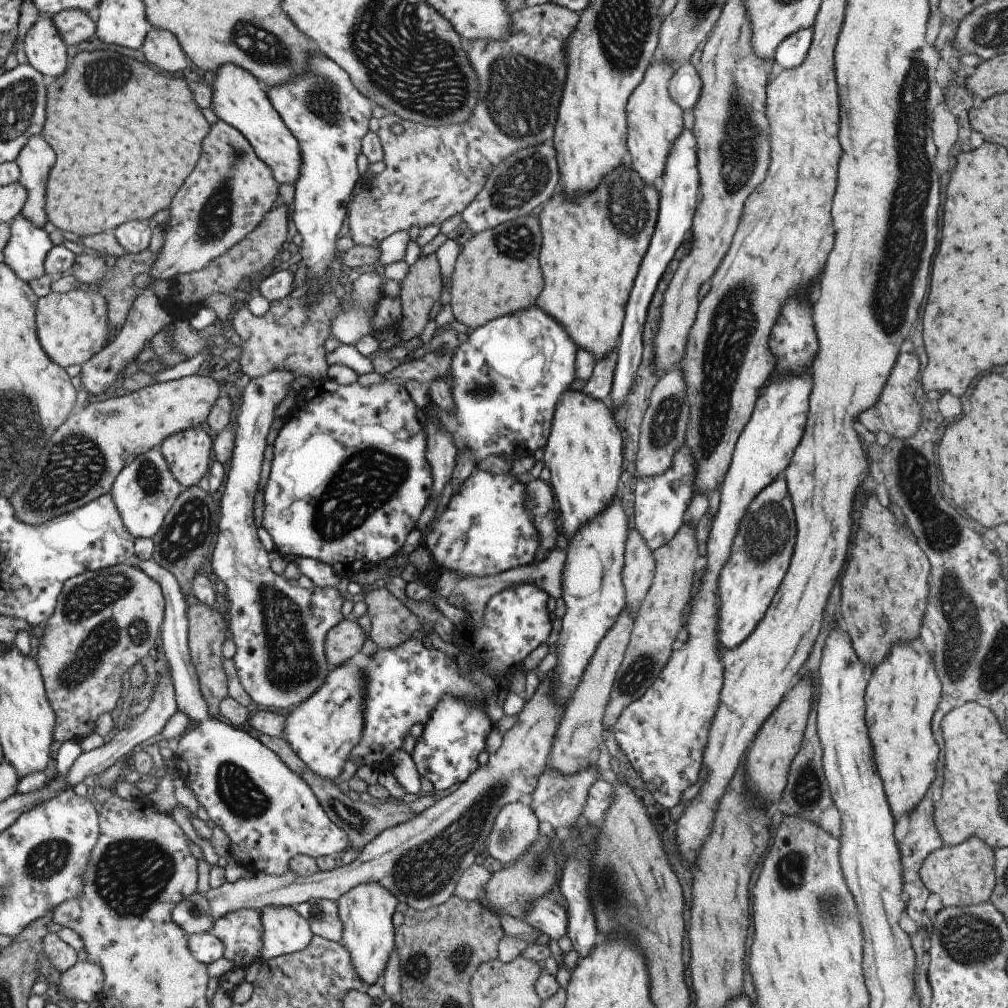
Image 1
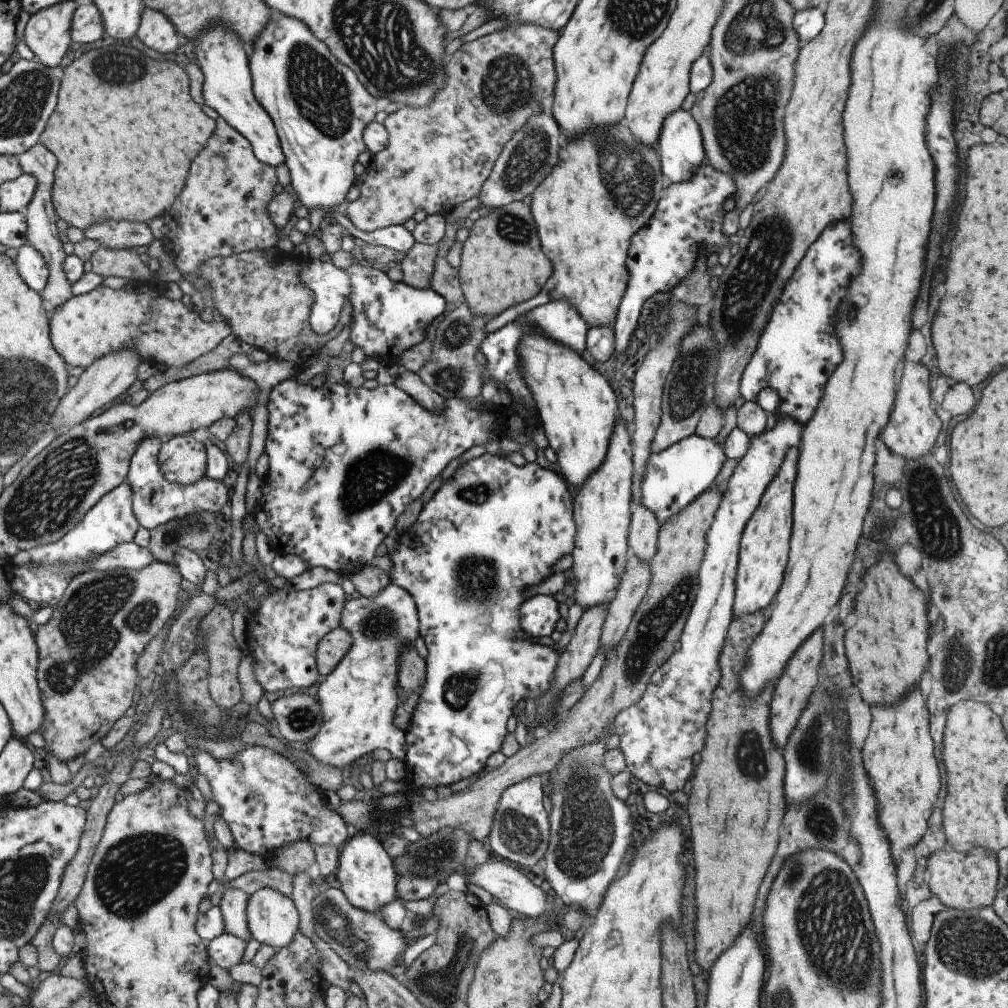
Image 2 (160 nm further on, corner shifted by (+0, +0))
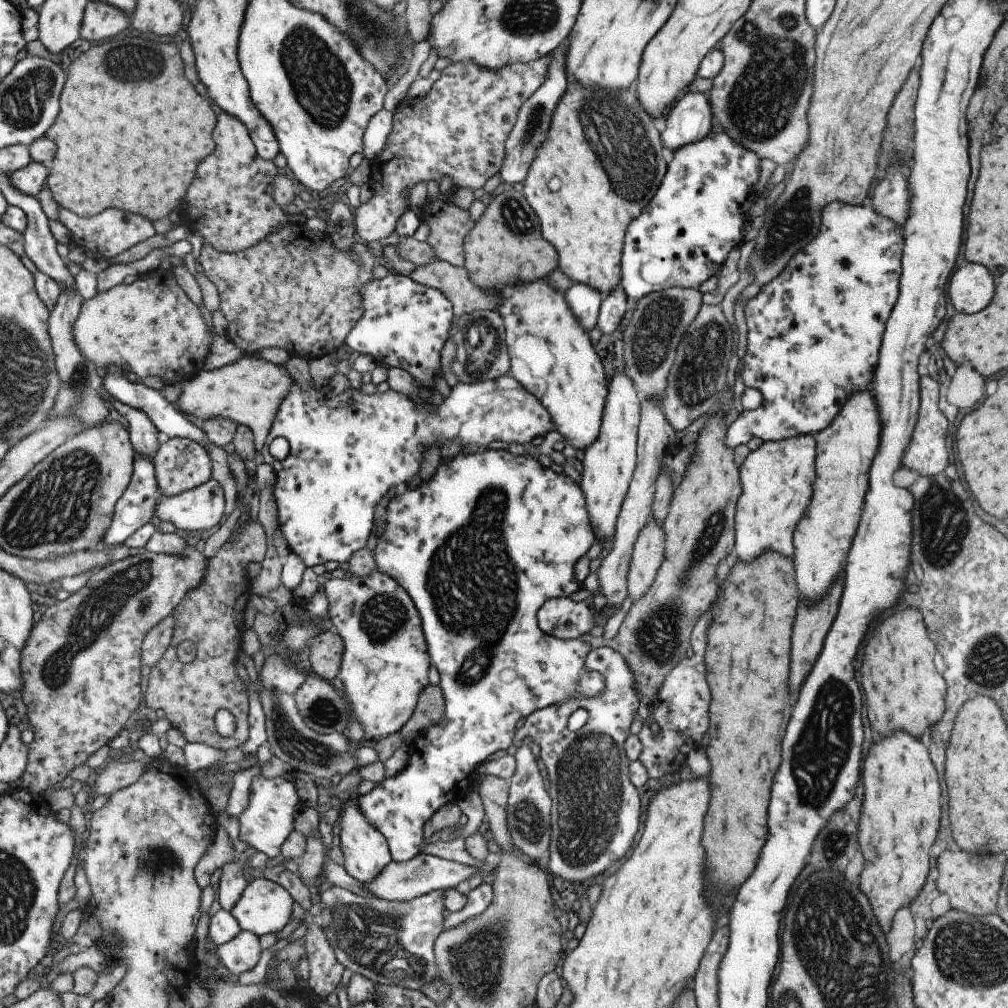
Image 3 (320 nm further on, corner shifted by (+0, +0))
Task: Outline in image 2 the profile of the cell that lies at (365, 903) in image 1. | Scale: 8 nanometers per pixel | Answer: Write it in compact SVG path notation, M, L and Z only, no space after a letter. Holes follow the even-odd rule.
M360 830L348 838L338 852L337 869L332 875L335 884L357 908L379 914L379 906L396 899L393 859L385 852L373 831Z

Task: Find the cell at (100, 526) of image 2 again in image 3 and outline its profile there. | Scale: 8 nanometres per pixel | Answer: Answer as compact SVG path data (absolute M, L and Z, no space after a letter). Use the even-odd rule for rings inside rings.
M134 452L132 456L132 471L129 482L115 503L109 528L104 532L102 545L119 545L140 526L155 520L154 510L158 486L154 479L154 468L151 459L141 453Z

